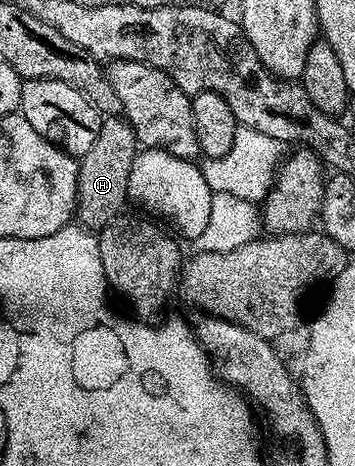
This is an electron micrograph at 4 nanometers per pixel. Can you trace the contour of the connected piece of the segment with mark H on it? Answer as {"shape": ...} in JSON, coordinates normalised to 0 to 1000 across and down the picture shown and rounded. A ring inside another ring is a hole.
{"shape":[[[346,249],[296,251],[276,275],[276,300],[237,337],[223,341],[220,403],[214,406],[214,457],[223,483],[239,489],[279,489],[341,457],[349,433],[363,431],[361,397],[366,361],[389,328],[383,285]]]}

